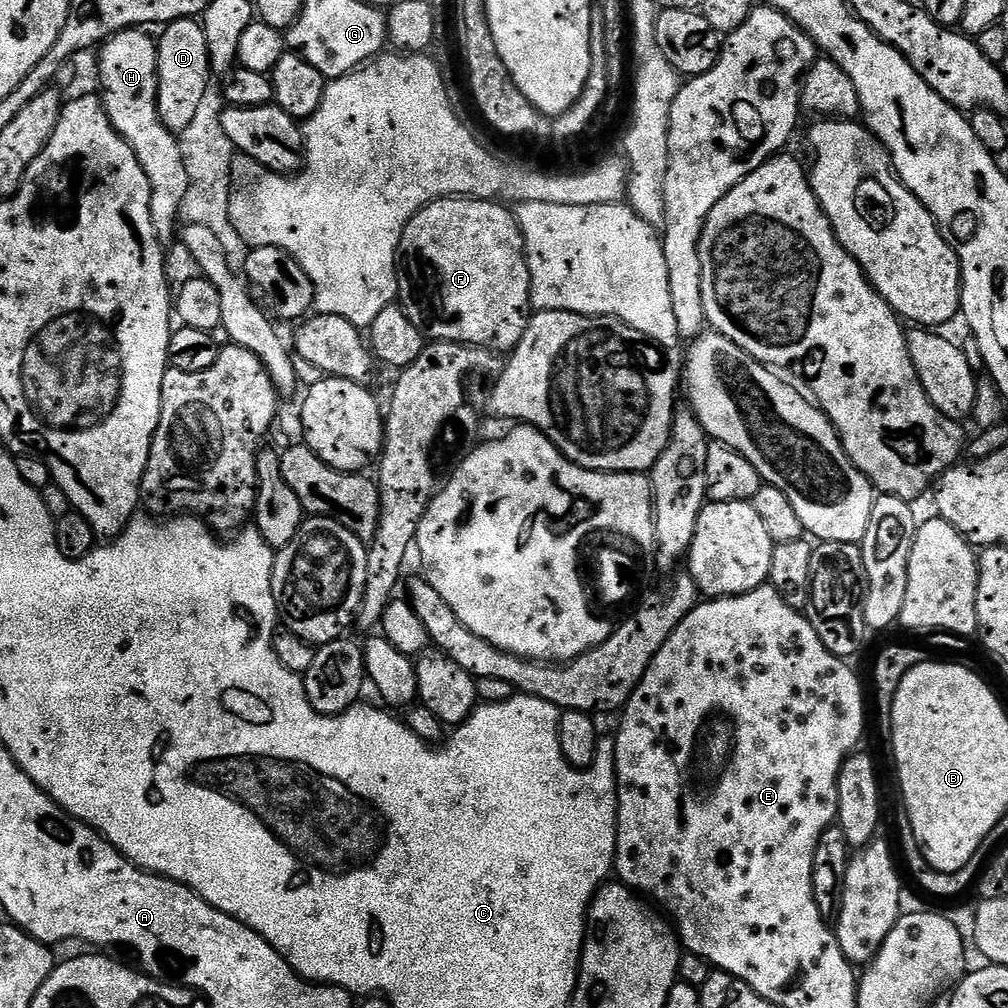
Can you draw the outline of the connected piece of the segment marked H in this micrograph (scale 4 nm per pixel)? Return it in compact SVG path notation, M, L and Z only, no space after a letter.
M125 30L109 36L100 52L100 88L104 109L114 130L134 150L146 178L150 182L150 218L154 222L156 237L162 246L175 241L180 207L186 198L186 162L182 162L182 150L177 133L162 122L156 95L156 45L144 30Z

